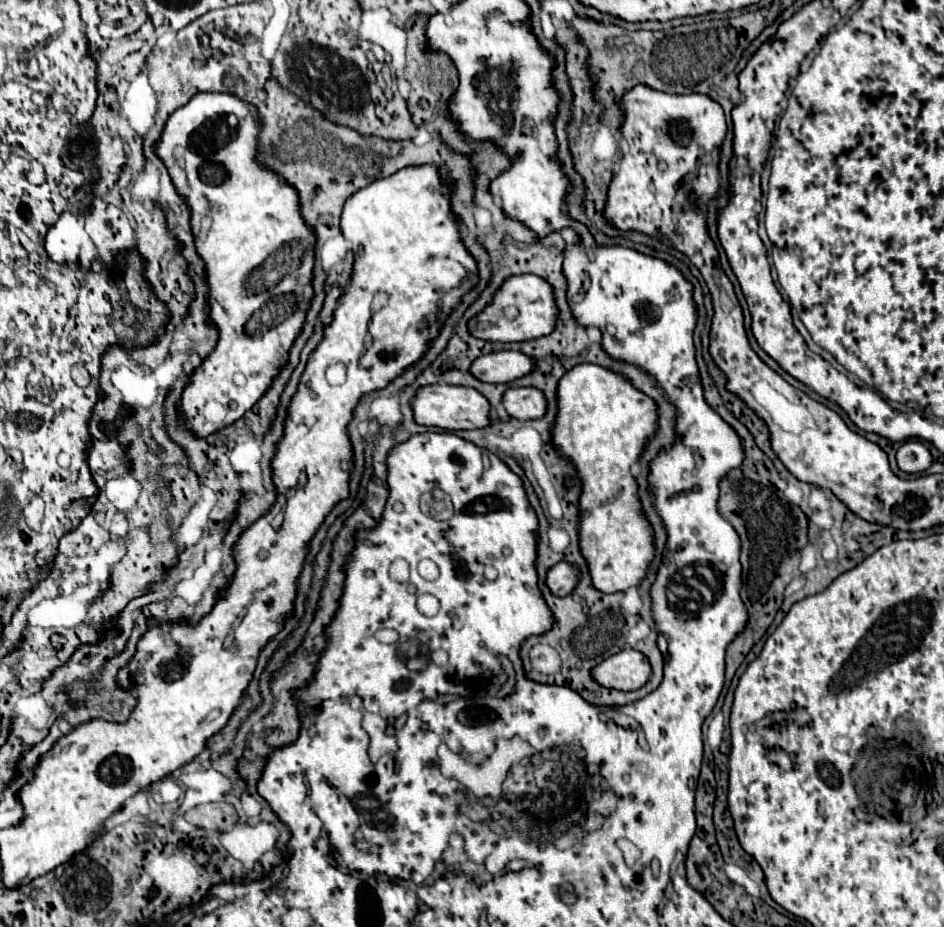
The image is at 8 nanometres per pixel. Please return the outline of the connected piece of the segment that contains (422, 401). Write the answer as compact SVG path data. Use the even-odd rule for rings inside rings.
M428 385L420 387L414 401L414 419L420 425L432 425L446 431L460 431L460 429L484 429L490 425L490 401L472 387L456 387L456 385Z

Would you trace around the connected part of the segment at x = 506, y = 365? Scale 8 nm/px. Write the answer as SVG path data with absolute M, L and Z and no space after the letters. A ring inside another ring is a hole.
M496 351L472 363L472 375L486 383L510 383L536 369L536 359L522 351Z

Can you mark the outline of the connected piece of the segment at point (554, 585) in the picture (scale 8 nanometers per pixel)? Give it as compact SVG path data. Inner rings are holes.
M556 563L550 571L548 571L548 577L546 577L546 583L548 587L552 589L554 595L558 597L564 597L568 593L574 591L574 587L578 585L580 581L580 569L576 565L570 565L570 563Z

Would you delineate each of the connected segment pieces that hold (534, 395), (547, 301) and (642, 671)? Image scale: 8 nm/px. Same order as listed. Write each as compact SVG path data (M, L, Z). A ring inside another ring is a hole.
M510 387L504 393L502 405L506 407L508 415L528 421L528 419L542 419L548 409L548 401L544 393L536 387Z
M516 275L510 277L500 287L494 301L478 317L470 321L470 333L484 341L500 341L500 343L530 341L530 339L550 335L556 327L556 321L558 321L558 307L554 299L554 287L538 275ZM510 305L518 309L518 317L514 319L508 319L504 315L504 309Z
M624 649L600 663L600 667L592 669L596 681L604 687L634 691L640 689L652 675L652 667L648 657L636 649Z

